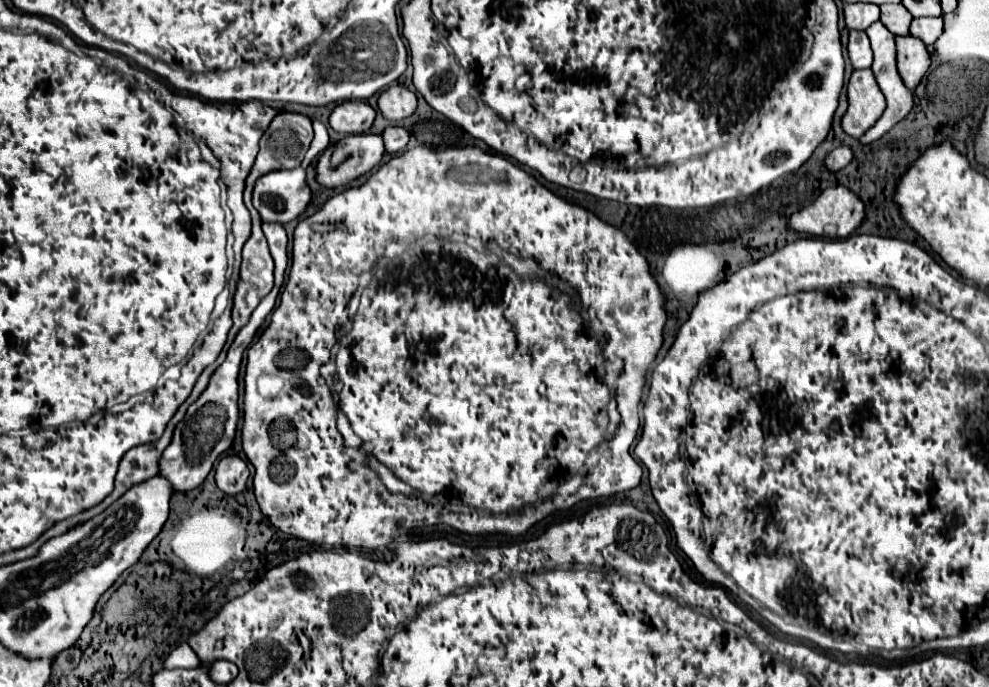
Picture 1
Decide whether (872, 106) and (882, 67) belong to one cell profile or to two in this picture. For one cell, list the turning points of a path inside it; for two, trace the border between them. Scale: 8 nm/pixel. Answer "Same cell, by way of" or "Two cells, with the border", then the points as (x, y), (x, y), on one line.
Two cells, with the border (859, 140), (882, 116), (883, 108), (886, 106), (886, 100), (870, 68)

